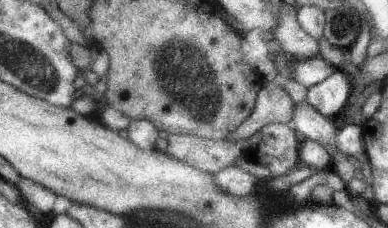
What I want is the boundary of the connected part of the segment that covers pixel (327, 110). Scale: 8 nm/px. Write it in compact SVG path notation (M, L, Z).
M337 69L330 77L307 89L306 102L320 115L335 118L346 111L351 89L350 77Z

